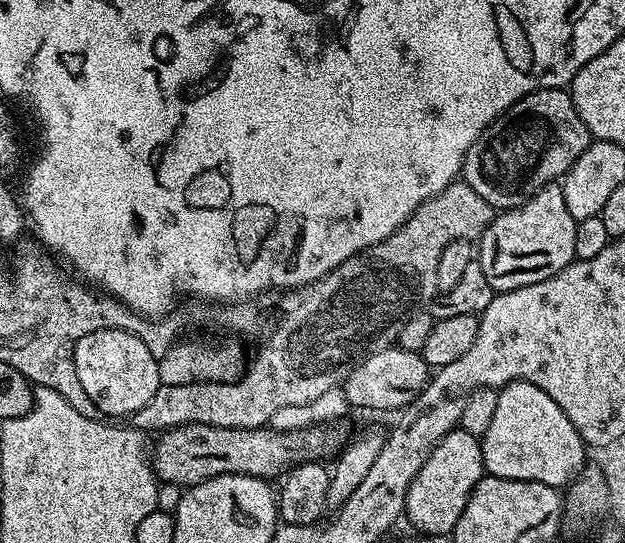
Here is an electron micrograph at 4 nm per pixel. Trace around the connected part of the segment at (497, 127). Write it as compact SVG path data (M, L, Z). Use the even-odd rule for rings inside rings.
M540 88L491 122L467 150L463 180L494 209L526 204L539 189L560 181L591 141L572 95L565 88Z

